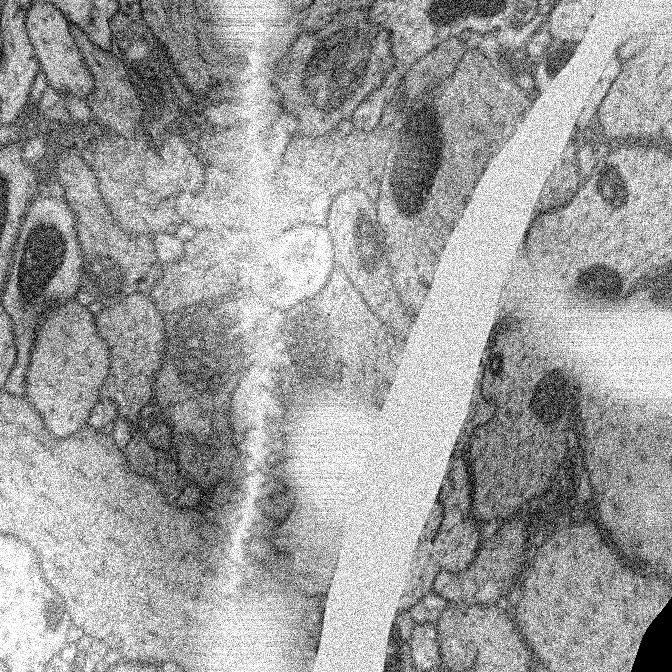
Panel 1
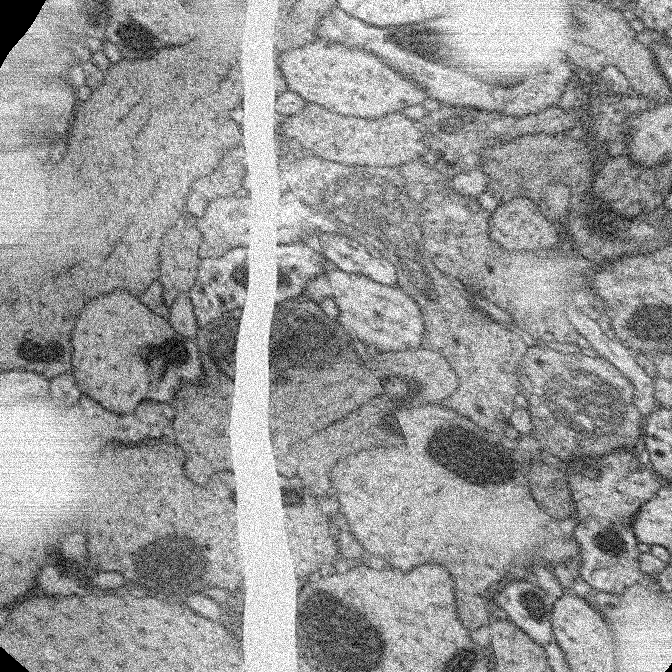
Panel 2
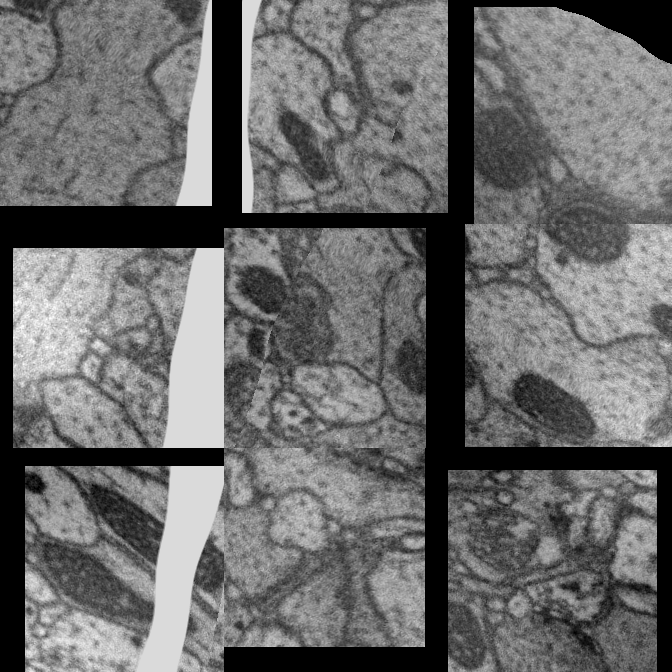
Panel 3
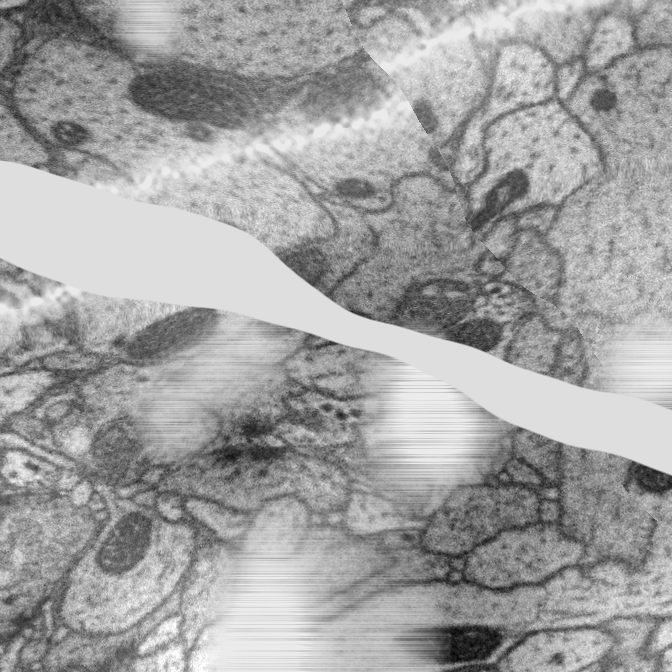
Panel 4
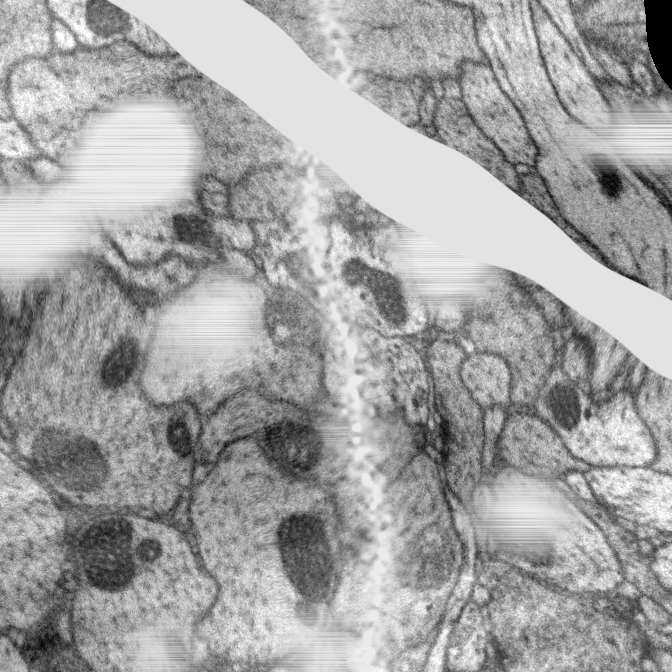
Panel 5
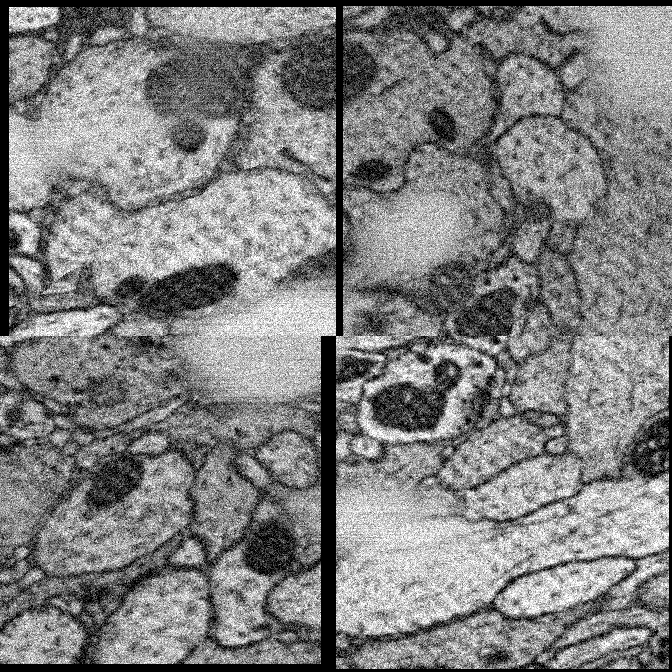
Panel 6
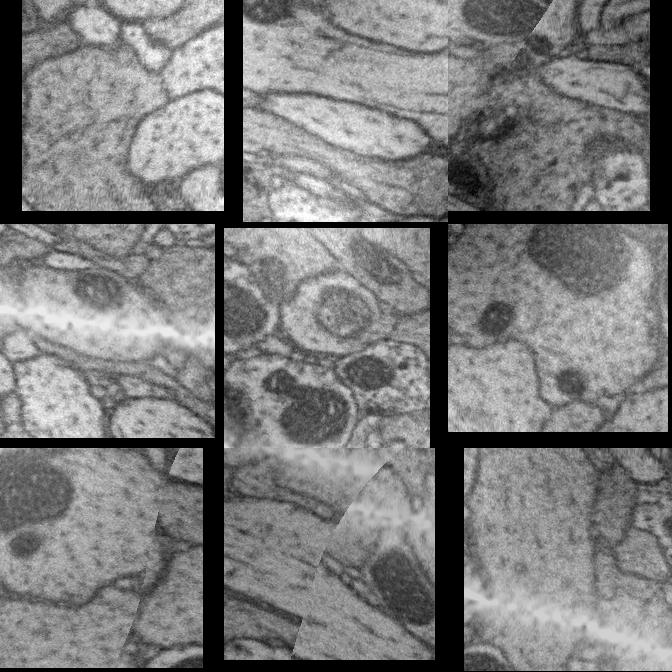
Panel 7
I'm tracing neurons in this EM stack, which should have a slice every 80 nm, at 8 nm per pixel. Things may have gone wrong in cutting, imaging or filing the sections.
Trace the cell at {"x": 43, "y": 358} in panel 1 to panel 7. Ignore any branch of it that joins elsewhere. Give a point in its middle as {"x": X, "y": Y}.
{"x": 411, "y": 24}

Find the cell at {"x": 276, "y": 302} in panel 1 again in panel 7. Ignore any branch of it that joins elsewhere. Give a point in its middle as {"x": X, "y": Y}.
{"x": 339, "y": 315}

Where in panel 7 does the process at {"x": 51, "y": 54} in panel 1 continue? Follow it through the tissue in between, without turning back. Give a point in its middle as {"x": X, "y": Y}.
{"x": 402, "y": 592}

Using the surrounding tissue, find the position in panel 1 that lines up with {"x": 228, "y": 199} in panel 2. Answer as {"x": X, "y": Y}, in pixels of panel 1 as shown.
{"x": 182, "y": 465}

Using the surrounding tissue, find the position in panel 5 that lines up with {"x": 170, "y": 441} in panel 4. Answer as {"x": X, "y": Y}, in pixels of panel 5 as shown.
{"x": 430, "y": 510}

